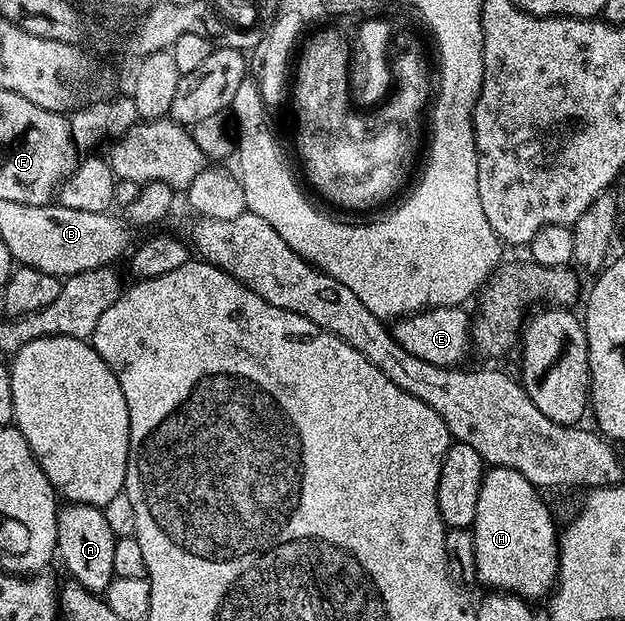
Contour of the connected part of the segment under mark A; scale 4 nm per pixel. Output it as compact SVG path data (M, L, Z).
M64 503L57 514L57 542L55 551L58 559L63 559L67 576L83 587L84 593L106 593L116 574L113 570L113 546L117 537L109 530L105 514L101 508L91 504Z

